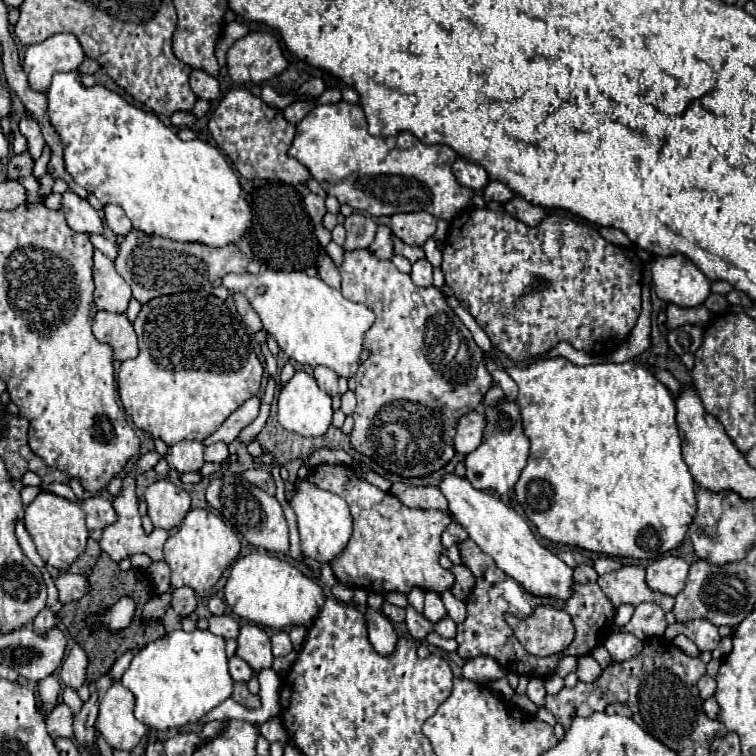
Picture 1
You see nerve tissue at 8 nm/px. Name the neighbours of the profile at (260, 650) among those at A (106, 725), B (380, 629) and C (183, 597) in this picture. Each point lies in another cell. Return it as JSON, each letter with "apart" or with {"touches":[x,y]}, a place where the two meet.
{"A":"apart","B":"apart","C":"apart"}

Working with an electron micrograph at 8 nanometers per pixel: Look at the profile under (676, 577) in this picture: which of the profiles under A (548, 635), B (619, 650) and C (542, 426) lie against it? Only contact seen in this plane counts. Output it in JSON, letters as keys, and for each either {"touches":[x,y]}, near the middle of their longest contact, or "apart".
{"A":"apart","B":"apart","C":{"touches":[660,556]}}

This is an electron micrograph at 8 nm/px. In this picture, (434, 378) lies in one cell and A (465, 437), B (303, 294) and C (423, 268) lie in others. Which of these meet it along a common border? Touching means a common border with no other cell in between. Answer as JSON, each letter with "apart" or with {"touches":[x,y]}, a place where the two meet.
{"A":{"touches":[458,422]},"B":{"touches":[368,308]},"C":{"touches":[417,284]}}

